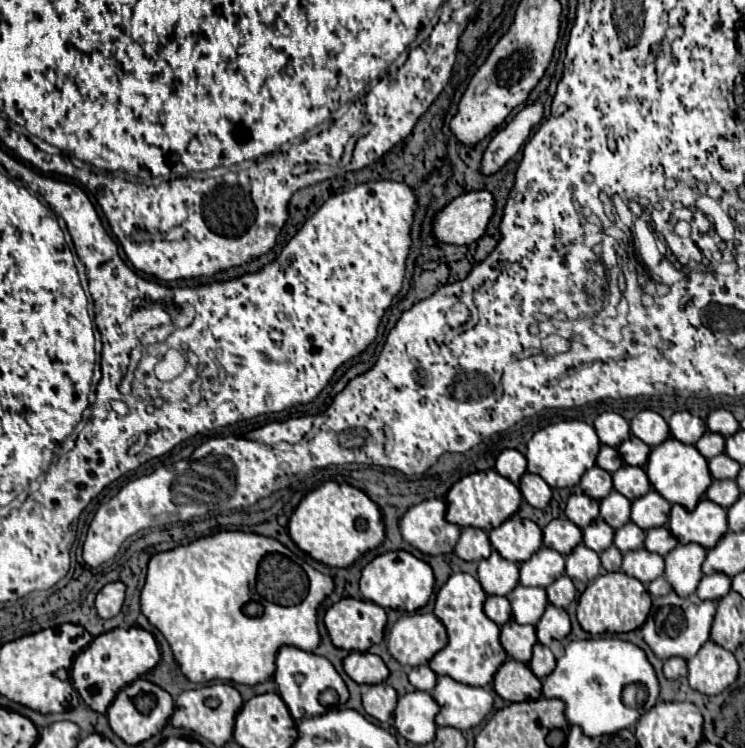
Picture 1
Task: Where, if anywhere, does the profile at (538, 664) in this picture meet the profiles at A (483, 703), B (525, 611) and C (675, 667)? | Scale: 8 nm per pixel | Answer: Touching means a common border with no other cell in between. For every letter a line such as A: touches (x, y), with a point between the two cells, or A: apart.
A: apart
B: apart
C: apart

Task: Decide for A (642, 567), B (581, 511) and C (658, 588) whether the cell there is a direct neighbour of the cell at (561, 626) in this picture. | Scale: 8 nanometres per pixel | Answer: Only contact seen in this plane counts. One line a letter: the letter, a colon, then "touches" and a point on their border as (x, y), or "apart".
A: apart
B: apart
C: apart

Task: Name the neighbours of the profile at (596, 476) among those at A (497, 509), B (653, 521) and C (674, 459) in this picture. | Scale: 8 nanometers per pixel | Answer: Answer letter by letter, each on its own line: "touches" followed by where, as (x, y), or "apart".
A: apart
B: apart
C: apart

